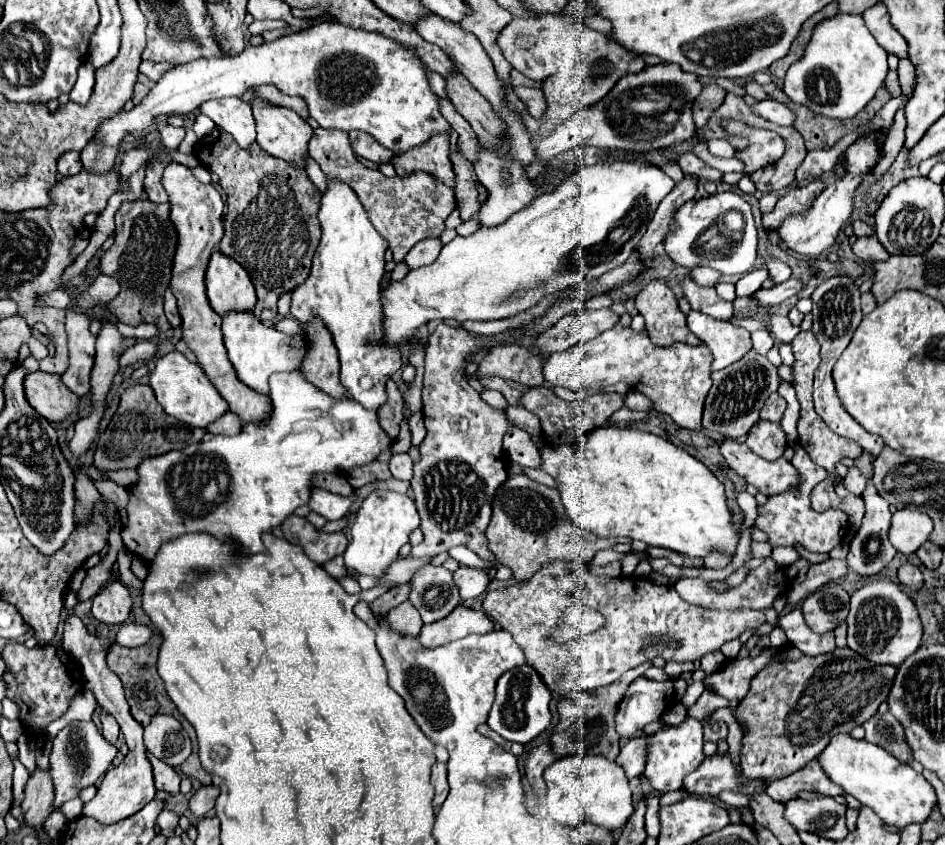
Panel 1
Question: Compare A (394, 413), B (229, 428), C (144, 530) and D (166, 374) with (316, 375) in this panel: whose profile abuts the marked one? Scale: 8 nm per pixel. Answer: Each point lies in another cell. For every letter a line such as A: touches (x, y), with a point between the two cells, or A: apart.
A: apart
B: apart
C: touches (319, 387)
D: apart

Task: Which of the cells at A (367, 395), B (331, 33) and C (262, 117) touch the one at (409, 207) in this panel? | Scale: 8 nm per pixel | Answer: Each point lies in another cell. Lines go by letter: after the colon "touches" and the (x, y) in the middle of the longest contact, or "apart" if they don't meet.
A: touches (363, 208)
B: touches (335, 129)
C: touches (309, 142)

